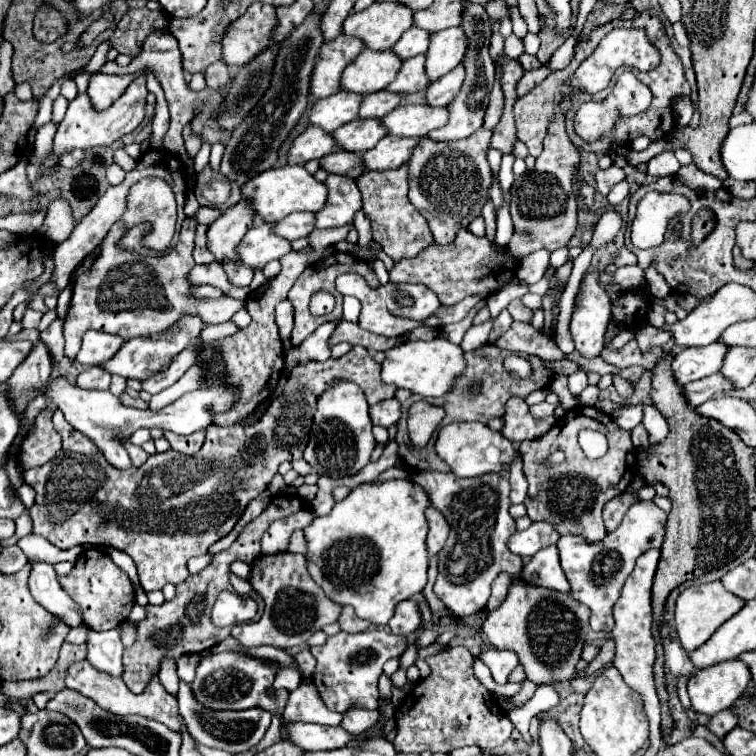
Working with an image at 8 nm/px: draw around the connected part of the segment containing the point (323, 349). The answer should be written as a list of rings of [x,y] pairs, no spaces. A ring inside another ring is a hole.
[[[339,320],[335,322],[325,322],[317,332],[313,332],[299,348],[289,348],[285,354],[285,372],[289,372],[295,362],[307,362],[307,360],[327,360],[331,356],[329,348],[329,338],[333,330],[337,328]]]

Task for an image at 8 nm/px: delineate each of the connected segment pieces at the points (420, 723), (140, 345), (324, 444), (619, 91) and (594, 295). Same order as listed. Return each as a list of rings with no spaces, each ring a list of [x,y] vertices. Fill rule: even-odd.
[[[451,646],[443,654],[427,656],[431,676],[413,686],[405,702],[395,712],[397,752],[451,752],[463,746],[481,746],[493,750],[513,732],[513,722],[497,706],[493,694],[475,678],[473,656],[465,646]],[[413,696],[413,702],[411,702]]]
[[[183,316],[175,326],[171,326],[167,332],[163,332],[161,336],[157,338],[133,338],[129,342],[125,342],[117,354],[109,360],[105,360],[105,364],[99,364],[99,368],[103,368],[105,372],[109,374],[115,374],[115,376],[121,376],[125,380],[147,380],[151,378],[153,374],[157,372],[163,372],[169,368],[171,360],[181,352],[185,350],[197,336],[199,332],[203,330],[203,322],[197,318],[197,316]]]
[[[333,382],[329,390],[317,400],[317,414],[311,428],[309,444],[303,452],[305,462],[319,476],[329,476],[333,480],[341,480],[357,474],[371,460],[371,452],[375,448],[375,438],[371,434],[369,406],[361,392],[361,388],[353,382]]]
[[[623,72],[619,76],[613,92],[607,96],[605,102],[601,102],[601,104],[587,102],[587,104],[579,106],[579,110],[575,114],[575,132],[583,140],[593,142],[593,140],[597,140],[601,136],[607,136],[611,132],[611,128],[613,128],[617,118],[621,118],[621,116],[635,116],[635,114],[643,112],[645,108],[649,108],[649,104],[651,104],[651,90],[645,84],[641,84],[631,72]]]
[[[591,270],[581,280],[571,322],[575,348],[587,358],[597,356],[603,348],[603,334],[611,318],[611,300],[599,286],[599,274],[599,270]]]

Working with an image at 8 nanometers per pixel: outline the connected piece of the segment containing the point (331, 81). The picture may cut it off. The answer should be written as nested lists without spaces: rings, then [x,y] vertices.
[[[345,34],[325,42],[311,74],[311,94],[315,98],[337,94],[341,90],[341,72],[363,52],[363,48],[365,44],[361,44],[361,40]]]

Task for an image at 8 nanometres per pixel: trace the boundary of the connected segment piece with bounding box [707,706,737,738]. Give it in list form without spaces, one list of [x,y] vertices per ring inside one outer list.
[[[733,706],[721,710],[719,714],[715,714],[715,716],[709,720],[707,726],[713,730],[713,734],[717,734],[719,738],[723,738],[731,728],[737,726],[737,716],[735,716],[735,712],[733,712]]]

